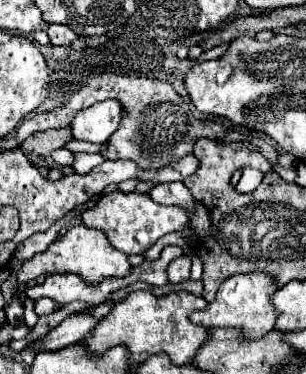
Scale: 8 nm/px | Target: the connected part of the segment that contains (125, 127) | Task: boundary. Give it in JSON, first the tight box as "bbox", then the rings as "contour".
{"bbox":[17,73,227,169],"contour":[[[101,73],[91,76],[89,82],[80,86],[77,93],[76,90],[71,93],[61,107],[25,119],[17,129],[17,141],[25,141],[31,133],[64,128],[70,125],[79,110],[105,99],[115,99],[121,103],[123,121],[119,123],[119,129],[109,137],[107,145],[103,145],[101,155],[105,159],[131,159],[137,163],[139,169],[163,169],[165,165],[187,157],[193,151],[197,139],[219,139],[227,131],[227,127],[221,123],[215,125],[215,121],[195,119],[195,115],[191,113],[191,105],[167,81],[127,73]]]}

